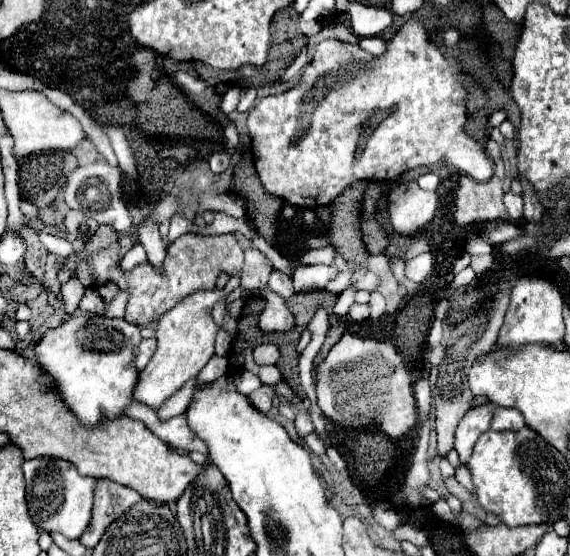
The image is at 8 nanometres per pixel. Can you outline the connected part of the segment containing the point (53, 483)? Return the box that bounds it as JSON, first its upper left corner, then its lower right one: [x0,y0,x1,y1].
[22,457,96,539]

